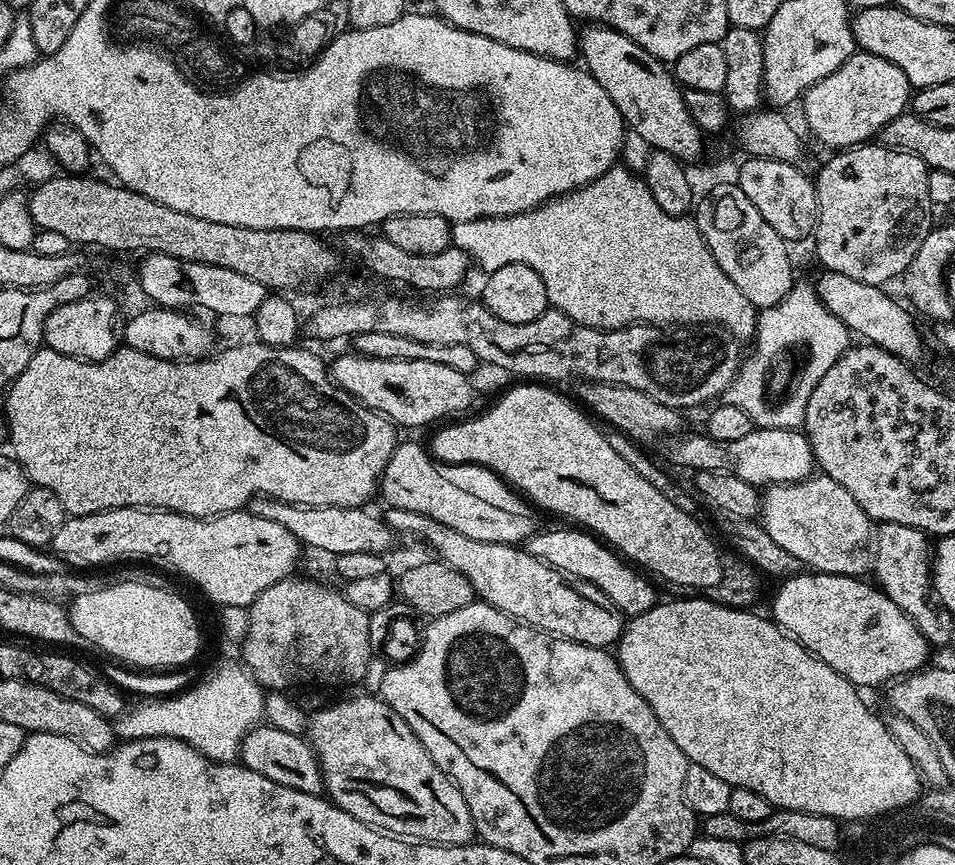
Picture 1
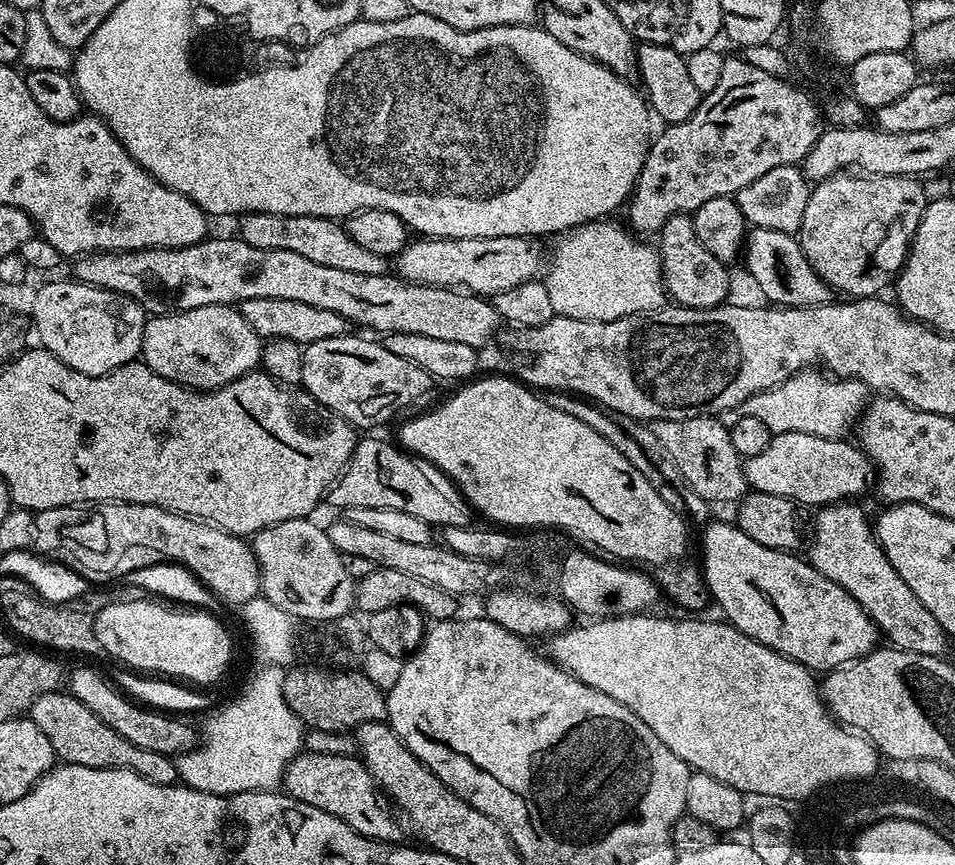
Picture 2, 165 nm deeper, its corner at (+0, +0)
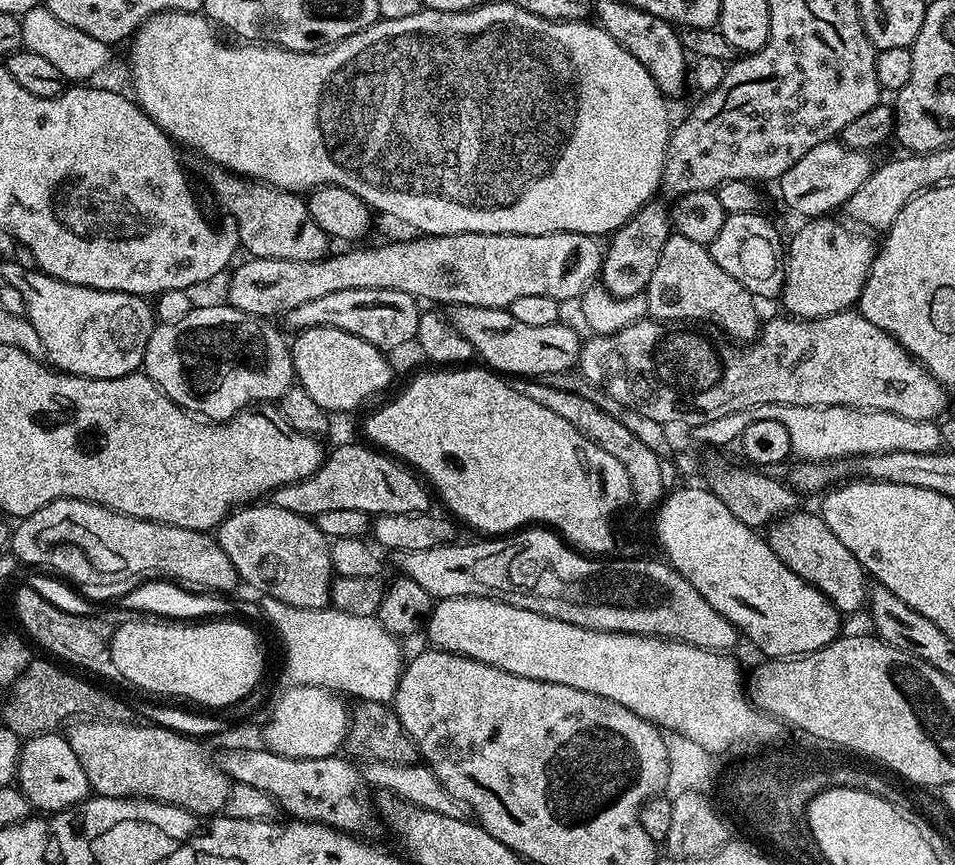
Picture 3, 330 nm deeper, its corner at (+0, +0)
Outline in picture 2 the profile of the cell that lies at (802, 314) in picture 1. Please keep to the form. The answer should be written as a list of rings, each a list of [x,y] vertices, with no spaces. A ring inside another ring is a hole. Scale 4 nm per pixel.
[[[805,370],[776,388],[746,398],[734,412],[742,418],[760,419],[765,426],[770,426],[773,434],[801,432],[840,438],[848,427],[848,431],[853,427],[854,417],[864,411],[869,399],[870,389],[861,380],[833,378],[820,370]]]

